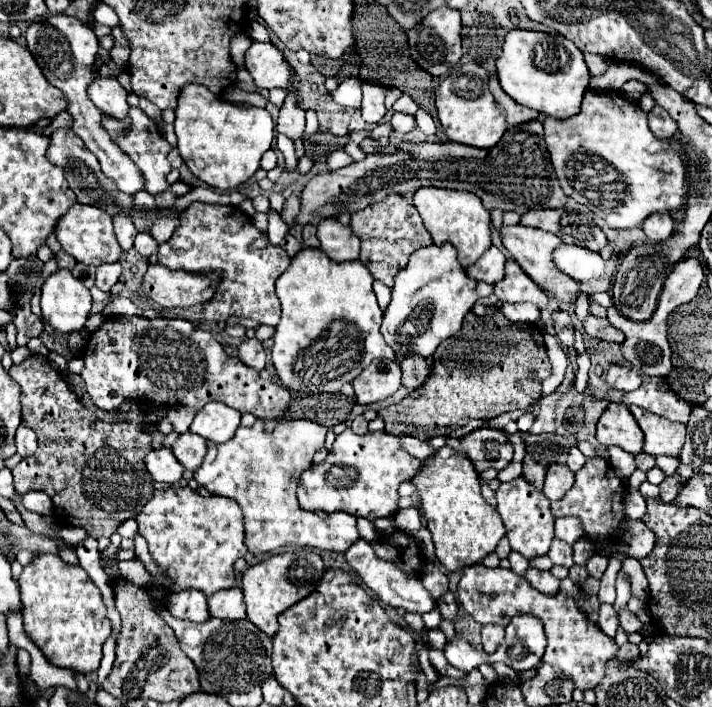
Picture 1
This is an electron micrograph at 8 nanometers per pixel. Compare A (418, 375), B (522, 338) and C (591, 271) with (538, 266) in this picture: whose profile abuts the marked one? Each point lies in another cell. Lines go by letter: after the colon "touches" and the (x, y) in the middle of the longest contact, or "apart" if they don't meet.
A: apart
B: apart
C: touches (559, 267)

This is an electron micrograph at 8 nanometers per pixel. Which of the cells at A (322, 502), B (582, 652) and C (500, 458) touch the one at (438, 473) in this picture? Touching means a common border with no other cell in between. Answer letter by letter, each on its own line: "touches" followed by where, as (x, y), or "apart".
A: touches (416, 471)
B: touches (470, 565)
C: touches (471, 462)

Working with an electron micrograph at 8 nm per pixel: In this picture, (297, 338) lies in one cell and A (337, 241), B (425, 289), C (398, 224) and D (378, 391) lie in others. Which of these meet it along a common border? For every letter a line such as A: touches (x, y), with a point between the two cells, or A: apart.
A: touches (336, 261)
B: touches (383, 336)
C: touches (367, 269)
D: touches (371, 362)

